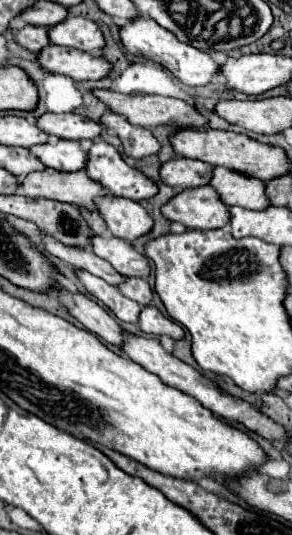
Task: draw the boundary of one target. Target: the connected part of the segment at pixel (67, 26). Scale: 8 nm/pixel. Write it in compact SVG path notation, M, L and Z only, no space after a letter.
M68 16L64 22L48 28L48 40L58 46L68 46L92 54L100 52L100 48L104 46L104 38L98 24L78 16Z

